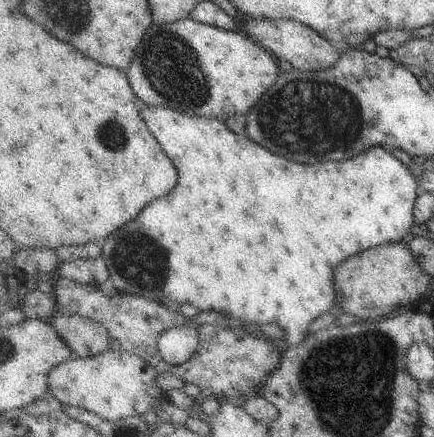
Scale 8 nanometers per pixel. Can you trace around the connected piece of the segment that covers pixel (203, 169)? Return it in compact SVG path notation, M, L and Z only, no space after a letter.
M142 103L144 109L144 119L152 127L152 133L158 137L170 159L180 167L180 187L166 195L164 199L158 199L136 219L132 225L122 227L116 235L112 235L105 245L105 254L108 261L108 267L111 271L111 280L119 292L132 293L134 295L154 299L157 302L165 302L170 305L184 305L192 303L202 311L220 311L228 317L234 317L244 323L258 323L270 325L281 325L286 329L286 338L292 347L298 347L304 343L309 335L310 327L318 317L328 313L336 301L338 301L338 291L336 291L336 269L346 263L350 257L358 255L367 249L386 245L387 243L402 242L410 233L408 229L412 227L412 209L414 209L414 199L416 199L416 183L418 178L414 179L410 175L410 167L398 160L387 148L380 145L362 153L360 157L352 161L326 161L318 165L302 165L294 163L286 157L280 157L272 153L270 149L264 149L250 137L236 135L230 131L230 127L220 121L220 119L208 119L206 116L192 117L190 113L172 109L172 107L156 107Z

